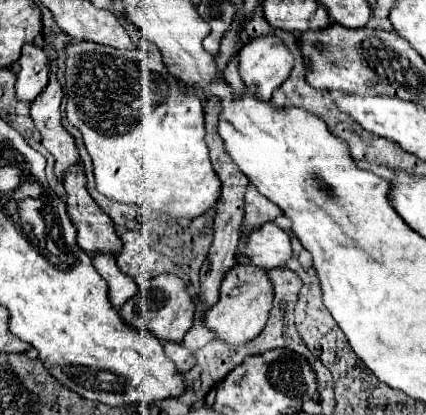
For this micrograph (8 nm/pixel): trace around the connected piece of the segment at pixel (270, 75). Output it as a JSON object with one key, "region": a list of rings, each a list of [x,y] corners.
{"region":[[[263,35],[249,39],[241,51],[239,51],[239,73],[245,85],[257,85],[257,97],[259,99],[271,99],[273,89],[277,89],[291,73],[295,61],[291,51],[285,47],[285,43],[277,35]]]}

